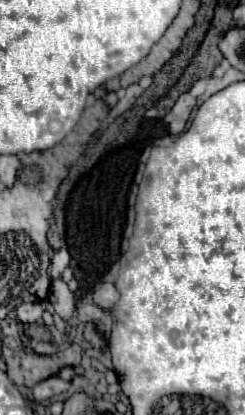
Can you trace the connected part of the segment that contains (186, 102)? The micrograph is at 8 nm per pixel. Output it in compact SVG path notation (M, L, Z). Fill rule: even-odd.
M182 93L182 95L178 97L176 105L172 107L172 113L174 113L174 121L170 123L170 133L172 133L172 135L178 135L178 133L184 131L186 121L188 121L188 117L190 117L194 105L196 105L196 99L194 99L190 93Z

